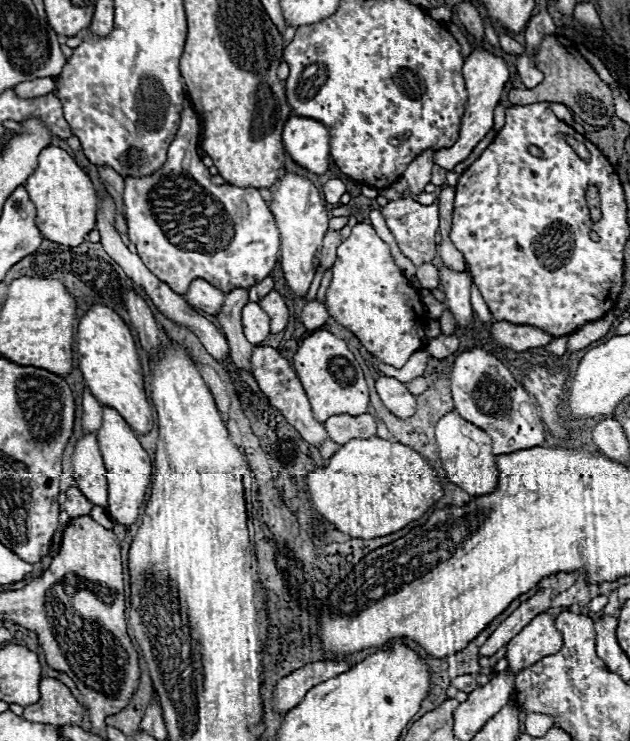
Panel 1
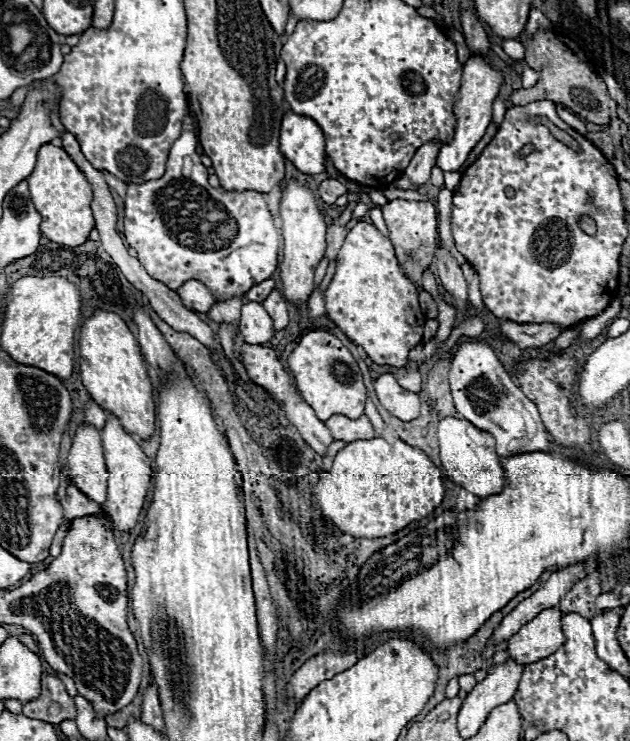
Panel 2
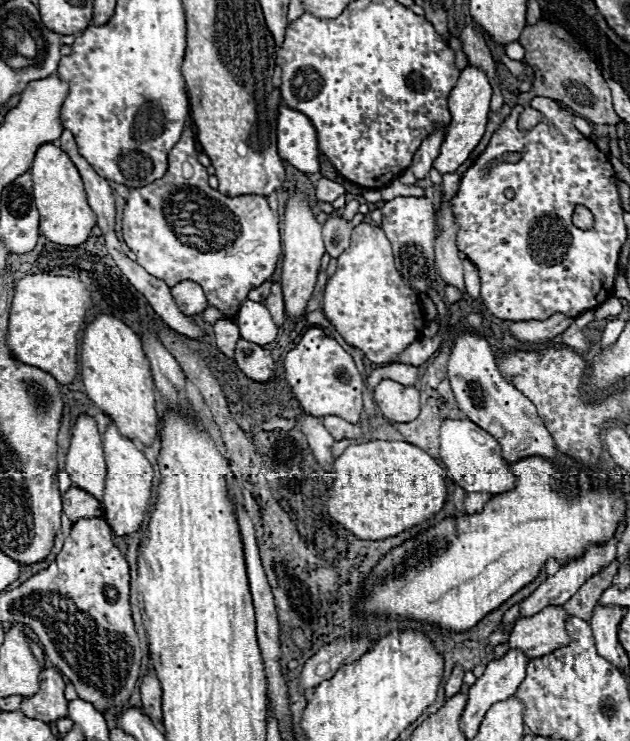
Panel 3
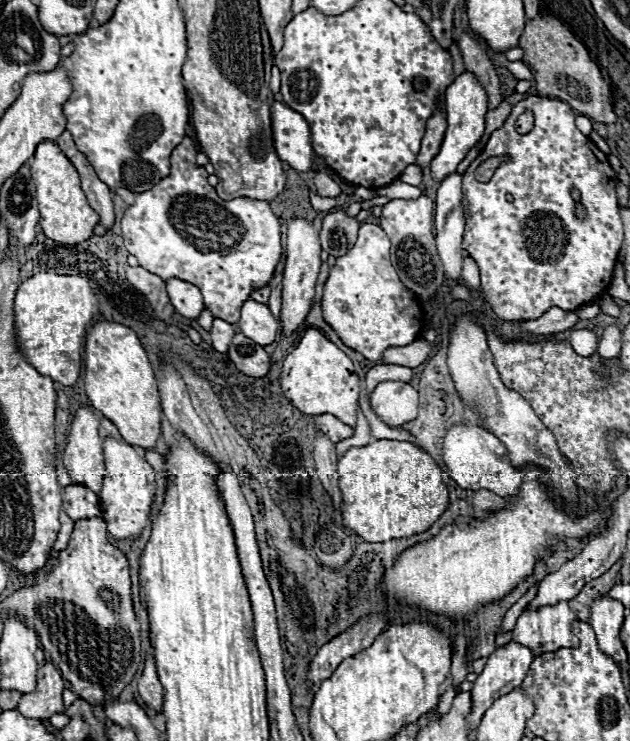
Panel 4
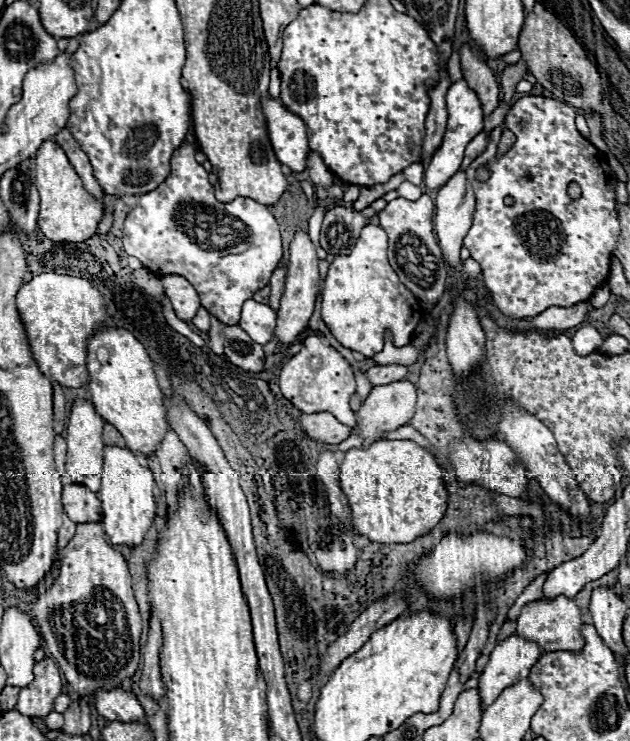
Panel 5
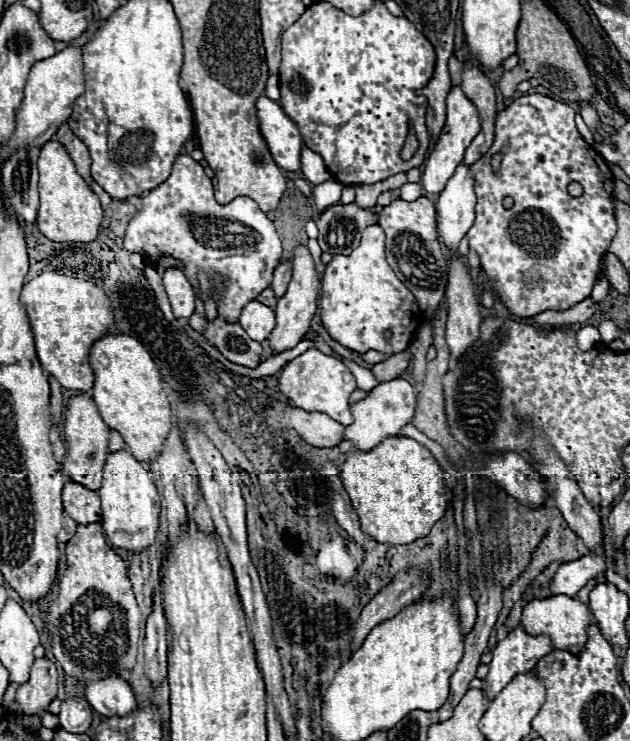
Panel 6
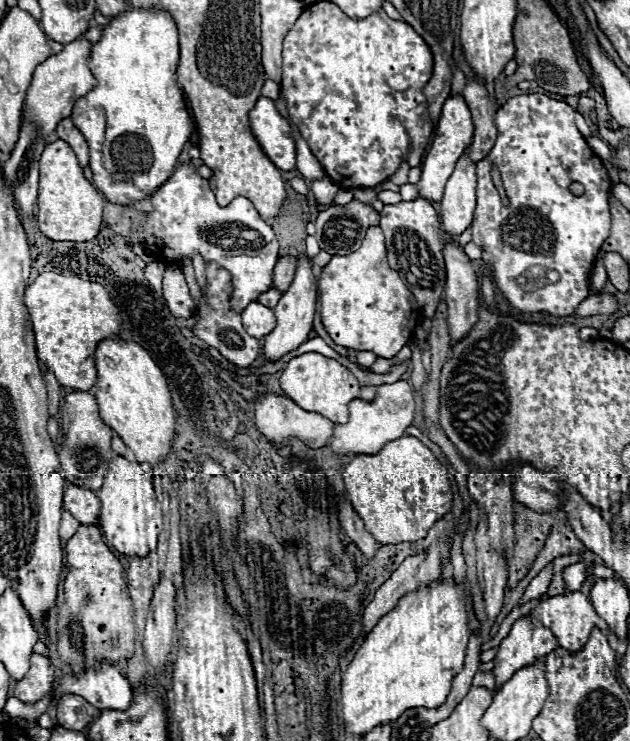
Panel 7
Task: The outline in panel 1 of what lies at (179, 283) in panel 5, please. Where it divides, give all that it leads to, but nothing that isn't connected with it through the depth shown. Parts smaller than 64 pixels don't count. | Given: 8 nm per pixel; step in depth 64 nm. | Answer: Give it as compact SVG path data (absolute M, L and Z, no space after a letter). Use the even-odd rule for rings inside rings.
M198 278L190 284L188 292L186 292L186 302L194 308L200 308L208 314L218 314L222 304L224 304L224 292L216 286L212 286L210 282Z

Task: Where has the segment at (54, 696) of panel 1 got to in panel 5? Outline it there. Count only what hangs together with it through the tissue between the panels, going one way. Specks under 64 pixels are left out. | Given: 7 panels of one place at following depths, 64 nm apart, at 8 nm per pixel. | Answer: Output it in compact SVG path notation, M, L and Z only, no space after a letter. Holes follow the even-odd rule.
M42 660L34 666L34 682L20 690L16 710L30 718L46 718L54 710L54 700L62 694L62 680L54 660Z

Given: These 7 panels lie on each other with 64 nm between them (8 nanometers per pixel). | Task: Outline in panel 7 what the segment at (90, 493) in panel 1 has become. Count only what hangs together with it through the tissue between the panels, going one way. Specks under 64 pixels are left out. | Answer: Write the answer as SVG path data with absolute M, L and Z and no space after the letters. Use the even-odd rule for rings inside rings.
M78 390L74 394L68 394L62 406L62 444L58 452L66 480L86 490L98 490L102 486L102 478L106 474L106 468L110 466L110 460L116 456L110 448L112 436L114 430L108 428L98 416L96 398L90 392Z

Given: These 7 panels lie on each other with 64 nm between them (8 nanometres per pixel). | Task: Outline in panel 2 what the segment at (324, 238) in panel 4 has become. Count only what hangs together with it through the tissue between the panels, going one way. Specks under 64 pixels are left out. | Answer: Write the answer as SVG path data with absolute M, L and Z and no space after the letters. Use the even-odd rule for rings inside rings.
M328 226L326 230L326 258L336 260L338 248L344 244L346 228L344 226Z

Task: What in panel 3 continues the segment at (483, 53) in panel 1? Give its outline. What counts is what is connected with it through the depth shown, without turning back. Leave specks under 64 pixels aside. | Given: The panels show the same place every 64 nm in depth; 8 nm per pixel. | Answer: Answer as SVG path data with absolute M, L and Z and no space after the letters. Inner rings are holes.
M466 66L460 74L456 88L450 92L452 122L450 122L450 128L446 132L440 156L434 160L434 168L438 168L440 174L456 172L468 160L474 146L480 142L480 138L486 130L488 114L490 114L490 98L492 98L492 84L490 84L486 72L478 66Z

